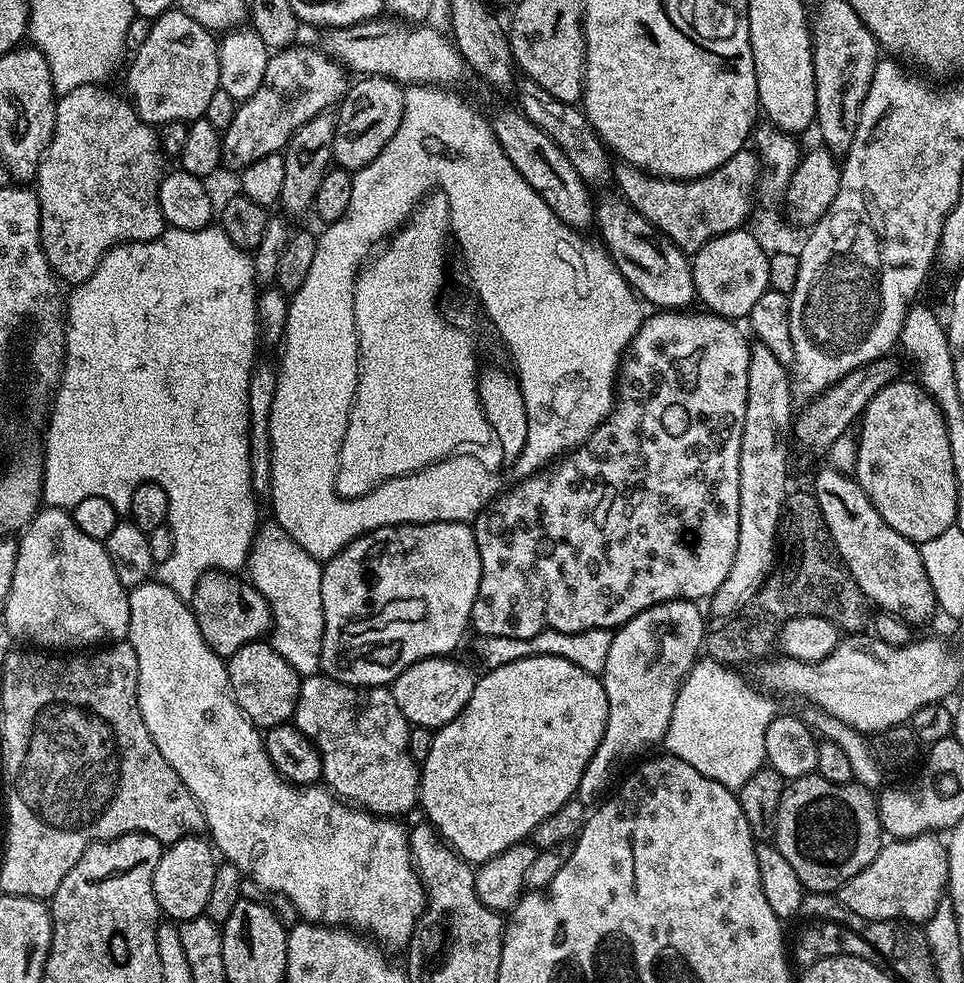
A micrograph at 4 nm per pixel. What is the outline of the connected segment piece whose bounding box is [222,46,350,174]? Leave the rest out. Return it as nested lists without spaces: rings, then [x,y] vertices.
[[[293,46],[269,55],[266,78],[262,78],[262,86],[258,86],[258,90],[254,90],[252,97],[237,107],[234,122],[230,122],[230,126],[223,129],[222,154],[224,159],[222,164],[233,174],[243,172],[246,166],[250,166],[250,162],[258,162],[258,158],[266,158],[266,154],[283,153],[284,149],[288,147],[288,139],[291,138],[293,132],[297,132],[304,123],[310,122],[320,112],[329,111],[343,101],[350,87],[350,80],[347,80],[349,77],[346,75],[345,69],[321,51],[315,50],[316,52],[314,52],[310,48],[300,47]]]

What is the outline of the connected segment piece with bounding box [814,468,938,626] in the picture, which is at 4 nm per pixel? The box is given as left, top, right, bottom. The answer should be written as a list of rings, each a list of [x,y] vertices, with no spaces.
[[[824,468],[816,476],[814,495],[840,559],[865,597],[873,605],[877,604],[877,609],[899,616],[912,626],[937,611],[936,595],[930,586],[919,547],[902,538],[898,530],[884,521],[857,480],[836,468]]]

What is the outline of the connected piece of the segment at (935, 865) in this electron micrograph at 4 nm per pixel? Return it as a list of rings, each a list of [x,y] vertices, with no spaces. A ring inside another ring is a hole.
[[[932,834],[893,839],[854,878],[838,890],[842,906],[862,914],[864,920],[920,920],[926,922],[945,899],[948,886],[948,849]]]

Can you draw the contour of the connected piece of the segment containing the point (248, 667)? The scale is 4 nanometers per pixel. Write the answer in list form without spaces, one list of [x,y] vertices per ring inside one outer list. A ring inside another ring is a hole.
[[[263,639],[244,644],[233,656],[227,657],[228,681],[232,687],[230,695],[246,714],[246,718],[261,730],[287,724],[296,715],[296,703],[300,693],[300,677],[278,654],[271,643]]]

